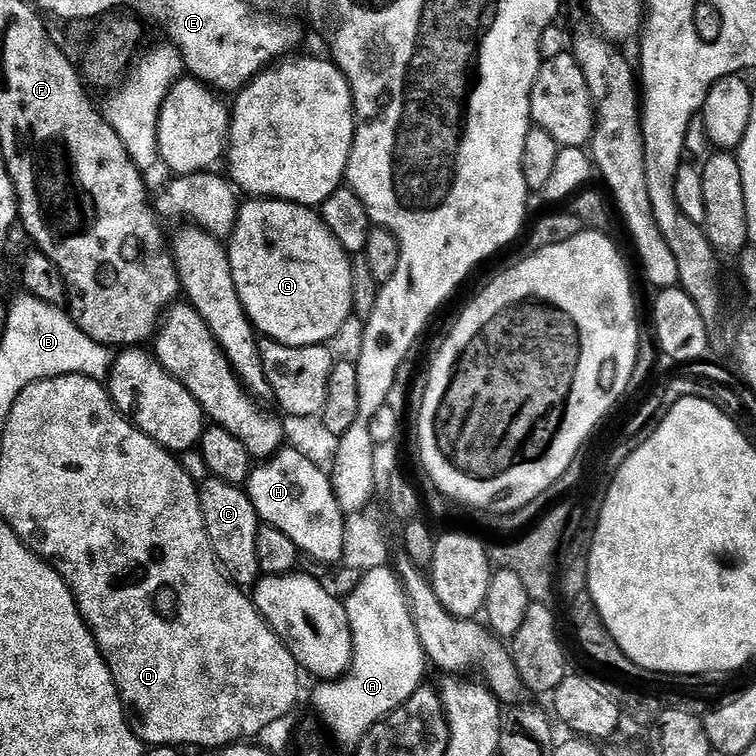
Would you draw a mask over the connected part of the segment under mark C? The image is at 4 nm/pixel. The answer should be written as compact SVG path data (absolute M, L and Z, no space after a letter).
M209 478L204 483L201 483L198 491L200 494L200 505L202 506L202 518L206 526L206 534L210 538L212 549L217 560L220 562L221 568L224 569L224 575L238 587L245 590L251 589L262 575L257 547L258 534L262 521L259 514L255 512L251 498L248 497L248 493L246 493L241 485L231 484L225 480L215 478Z

